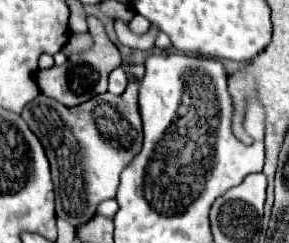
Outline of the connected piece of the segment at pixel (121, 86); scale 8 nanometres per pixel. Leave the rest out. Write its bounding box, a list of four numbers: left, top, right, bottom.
[110,67,128,95]

